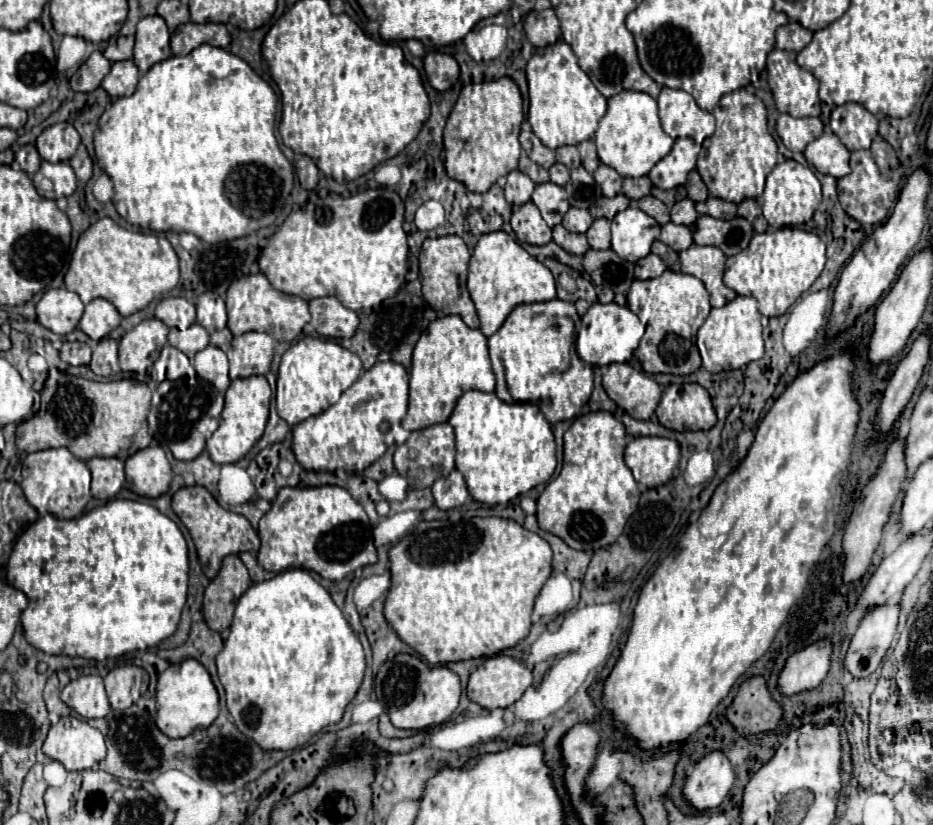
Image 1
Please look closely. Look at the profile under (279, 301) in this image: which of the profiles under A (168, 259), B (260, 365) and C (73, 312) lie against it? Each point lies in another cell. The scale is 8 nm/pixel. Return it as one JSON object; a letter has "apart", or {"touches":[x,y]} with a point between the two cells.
{"A":"apart","B":{"touches":[260,331]},"C":"apart"}

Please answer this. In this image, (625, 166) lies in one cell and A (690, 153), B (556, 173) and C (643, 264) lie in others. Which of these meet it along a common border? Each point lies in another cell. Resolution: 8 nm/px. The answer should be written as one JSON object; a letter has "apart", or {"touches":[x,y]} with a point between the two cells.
{"A":{"touches":[662,157]},"B":"apart","C":"apart"}

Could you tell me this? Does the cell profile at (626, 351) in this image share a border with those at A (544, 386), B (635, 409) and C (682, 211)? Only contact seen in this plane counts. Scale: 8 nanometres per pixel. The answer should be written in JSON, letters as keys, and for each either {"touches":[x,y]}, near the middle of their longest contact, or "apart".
{"A":{"touches":[576,351]},"B":{"touches":[617,362]},"C":"apart"}

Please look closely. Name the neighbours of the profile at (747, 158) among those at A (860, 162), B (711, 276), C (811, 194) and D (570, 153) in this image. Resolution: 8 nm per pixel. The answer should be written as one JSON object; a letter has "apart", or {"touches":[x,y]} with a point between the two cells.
{"A":"apart","B":"apart","C":{"touches":[765,179]},"D":"apart"}

